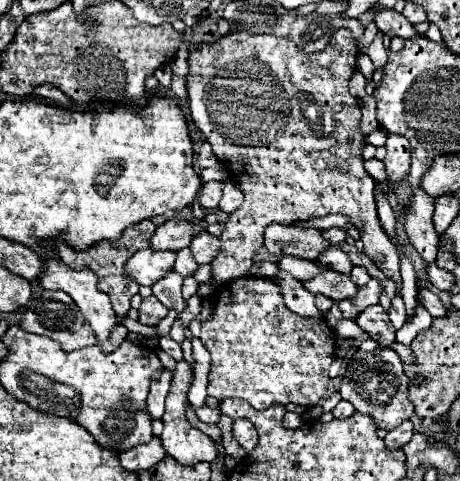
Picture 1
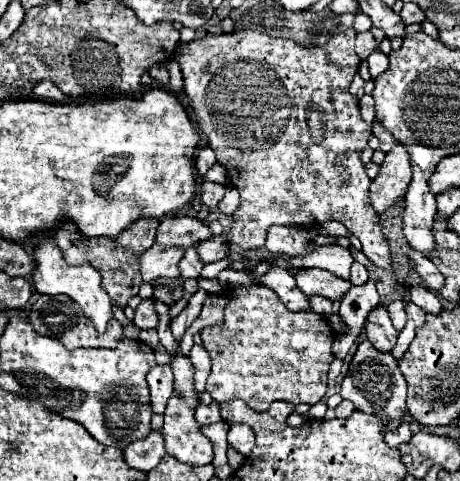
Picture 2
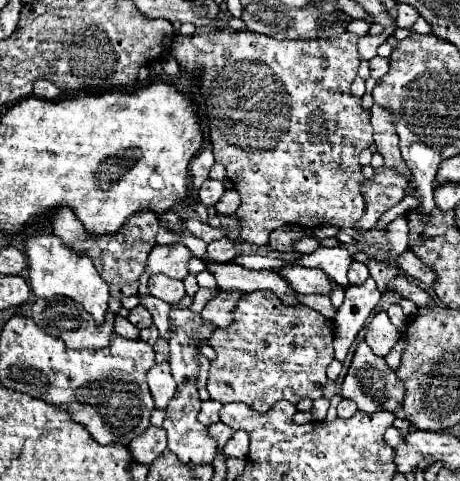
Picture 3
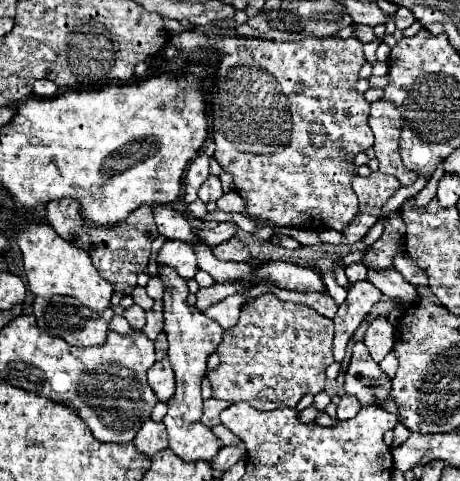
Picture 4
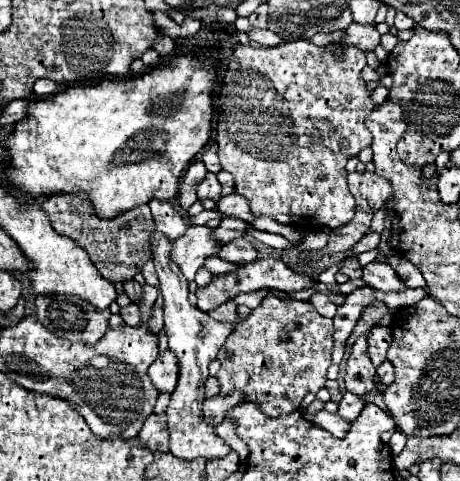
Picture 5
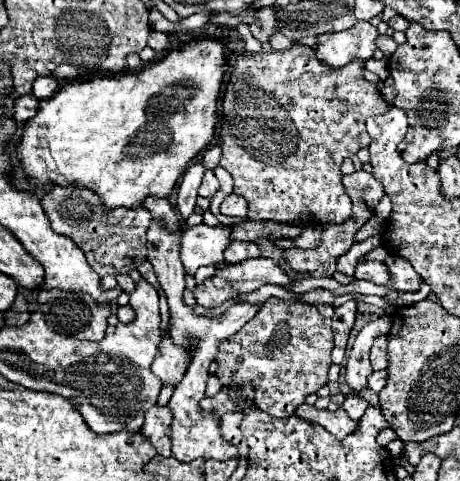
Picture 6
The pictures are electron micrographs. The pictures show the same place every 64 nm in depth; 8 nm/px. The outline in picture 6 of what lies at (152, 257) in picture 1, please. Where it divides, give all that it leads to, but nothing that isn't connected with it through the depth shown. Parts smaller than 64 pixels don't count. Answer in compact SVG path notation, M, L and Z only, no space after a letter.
M206 224L182 230L180 260L186 274L194 276L200 266L212 266L224 260L224 250L230 244L230 226L210 228Z

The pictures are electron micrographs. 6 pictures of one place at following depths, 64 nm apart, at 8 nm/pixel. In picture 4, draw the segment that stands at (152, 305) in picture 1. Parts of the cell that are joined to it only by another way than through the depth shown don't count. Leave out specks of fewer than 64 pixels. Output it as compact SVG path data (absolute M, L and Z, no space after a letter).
M134 304L134 306L128 308L128 310L124 310L124 318L128 320L128 324L130 324L134 330L142 330L144 324L146 324L146 312L144 312L138 304Z

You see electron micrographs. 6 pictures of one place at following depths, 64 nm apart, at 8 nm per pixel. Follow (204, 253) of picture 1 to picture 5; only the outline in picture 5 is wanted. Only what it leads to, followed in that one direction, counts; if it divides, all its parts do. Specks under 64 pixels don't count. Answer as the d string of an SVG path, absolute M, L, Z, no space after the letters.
M240 238L240 240L232 240L224 246L220 246L218 258L234 262L234 264L248 264L248 262L256 260L256 250L248 240Z

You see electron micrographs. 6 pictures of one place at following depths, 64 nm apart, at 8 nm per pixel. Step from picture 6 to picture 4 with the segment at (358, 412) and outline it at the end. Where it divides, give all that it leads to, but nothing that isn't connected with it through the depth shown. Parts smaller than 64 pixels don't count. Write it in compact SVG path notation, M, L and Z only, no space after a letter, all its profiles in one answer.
M344 394L340 404L338 404L338 420L350 420L350 418L354 418L360 408L362 406L360 406L360 402L354 396Z

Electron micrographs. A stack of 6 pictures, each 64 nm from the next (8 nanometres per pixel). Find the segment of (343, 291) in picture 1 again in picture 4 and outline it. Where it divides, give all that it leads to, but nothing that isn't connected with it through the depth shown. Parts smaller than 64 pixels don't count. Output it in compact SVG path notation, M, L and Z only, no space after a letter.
M266 262L260 268L256 268L256 274L260 278L272 280L278 288L296 290L296 292L326 292L322 274L312 268L286 264L286 262Z

